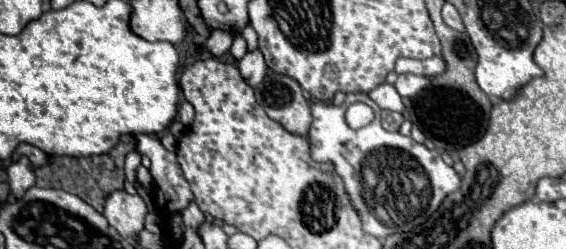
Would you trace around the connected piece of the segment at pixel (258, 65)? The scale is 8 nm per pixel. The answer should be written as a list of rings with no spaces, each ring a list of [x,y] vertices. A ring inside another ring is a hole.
[[[260,50],[246,52],[246,56],[238,62],[238,68],[250,86],[258,86],[266,76],[266,62]]]

